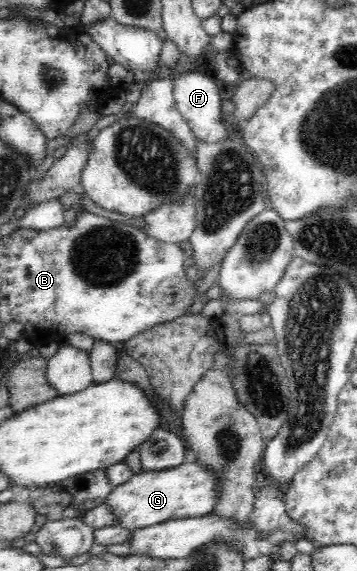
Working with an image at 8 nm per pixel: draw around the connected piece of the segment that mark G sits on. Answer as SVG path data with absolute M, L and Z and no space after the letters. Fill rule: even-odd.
M192 460L164 471L141 470L133 473L126 483L112 488L104 504L115 516L115 525L132 532L174 519L207 516L217 505L217 499L216 476Z

